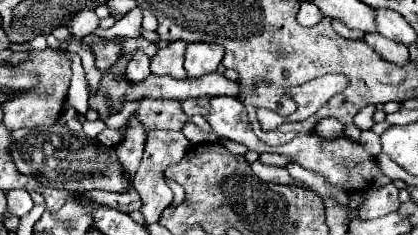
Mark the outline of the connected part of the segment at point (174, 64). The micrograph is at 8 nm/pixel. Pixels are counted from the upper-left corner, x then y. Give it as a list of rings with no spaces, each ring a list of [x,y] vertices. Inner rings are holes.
[[[174,41],[168,47],[160,49],[152,57],[152,73],[154,75],[170,75],[174,79],[188,79],[188,73],[184,69],[184,51],[186,43],[184,41]]]

